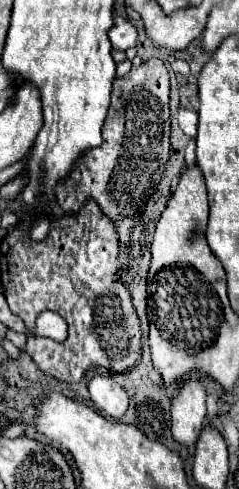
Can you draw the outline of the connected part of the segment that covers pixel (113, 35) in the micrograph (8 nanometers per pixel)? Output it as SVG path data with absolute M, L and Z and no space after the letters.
M114 17L114 25L108 31L108 37L110 37L114 51L128 51L136 45L138 33L136 33L136 27L132 21L128 21L124 17Z

